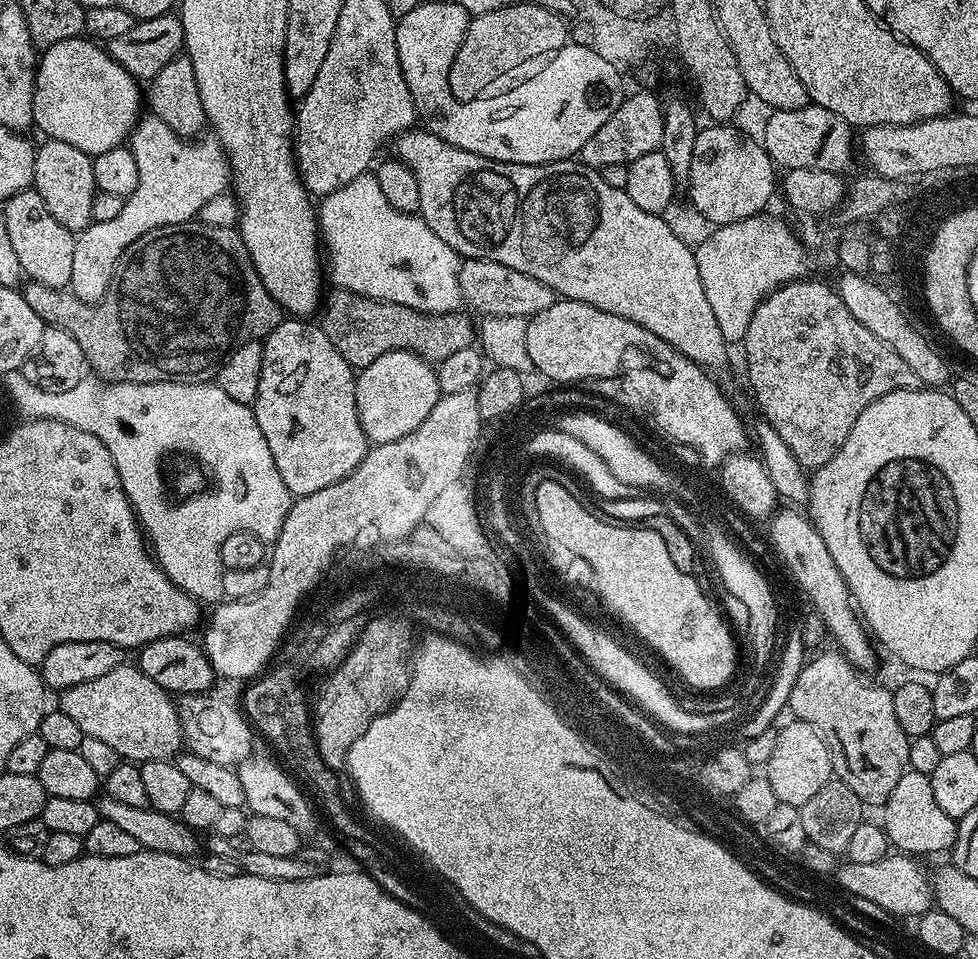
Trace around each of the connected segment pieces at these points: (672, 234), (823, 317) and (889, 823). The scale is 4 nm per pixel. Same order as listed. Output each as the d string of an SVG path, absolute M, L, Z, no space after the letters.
M409 130L400 133L395 137L394 145L396 144L396 152L394 152L395 159L404 163L410 171L414 174L414 178L418 178L418 198L420 199L419 215L423 216L426 226L430 230L434 230L434 234L438 234L438 238L442 238L442 242L446 242L446 246L450 246L462 258L469 260L489 260L490 262L498 262L502 266L510 266L510 270L518 270L518 274L526 274L530 278L538 278L538 282L546 282L546 286L550 286L550 290L554 290L557 297L565 300L577 300L578 302L586 302L590 306L594 306L598 310L606 310L606 314L618 314L618 318L626 318L630 322L638 322L638 326L642 326L642 330L650 330L650 334L658 334L658 338L662 338L662 342L666 342L670 346L674 346L674 350L678 350L686 358L690 358L696 364L700 365L705 370L716 370L712 368L724 368L728 364L728 352L730 346L722 338L722 330L718 330L718 322L714 319L714 314L710 310L710 302L706 302L706 290L702 290L702 278L698 274L698 262L696 261L695 251L671 228L670 225L664 221L663 215L647 212L638 206L634 206L634 202L630 202L630 198L624 193L624 190L614 190L614 186L608 185L599 170L591 168L588 164L581 164L579 159L573 158L570 160L559 160L558 162L546 162L545 164L511 164L510 162L502 162L501 160L491 160L485 156L474 154L470 150L462 150L458 146L454 146L450 142L446 142L442 138L438 138L434 133L427 130Z
M801 278L776 288L754 310L750 326L742 341L744 364L748 367L748 384L760 407L759 415L778 432L782 442L790 446L790 454L806 470L821 468L846 442L858 414L878 398L898 390L921 387L918 374L886 346L846 306L831 283Z
M909 770L898 778L898 786L890 790L890 798L882 805L884 817L884 833L888 836L888 843L897 853L911 854L916 858L932 856L935 852L947 853L956 841L957 821L950 818L939 807L934 799L934 790L930 790L930 782L925 773Z

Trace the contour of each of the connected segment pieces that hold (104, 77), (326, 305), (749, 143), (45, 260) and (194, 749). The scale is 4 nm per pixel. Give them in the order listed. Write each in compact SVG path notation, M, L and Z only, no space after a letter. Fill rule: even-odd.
M75 36L66 38L66 42L54 42L54 46L43 49L36 65L36 89L32 111L32 123L35 131L41 132L41 137L70 142L70 146L78 146L78 150L94 157L106 150L121 147L131 137L132 129L136 127L141 115L141 85L121 64L114 62L114 58L108 55L99 43Z
M336 288L329 296L327 293L322 304L323 312L324 317L319 317L318 323L323 328L326 338L330 338L330 342L334 342L338 354L342 354L342 358L346 358L346 362L356 370L370 366L370 362L374 362L374 358L382 358L382 354L392 350L406 350L418 354L423 360L438 362L442 358L454 354L457 350L473 347L478 336L477 325L474 320L472 324L470 317L463 316L463 311L419 312L410 306L398 306L394 302L382 302L374 298L359 296L345 288Z
M724 122L708 127L712 128L701 127L696 133L694 162L690 162L686 181L693 206L712 226L761 215L772 200L772 191L778 188L777 165L772 163L759 139L751 140L746 133L728 128L732 126Z
M34 190L19 192L3 201L2 214L6 218L6 231L10 234L10 243L22 262L25 277L31 283L67 289L70 285L70 269L74 263L76 236L50 214L42 194Z
M192 693L179 699L177 712L183 730L183 745L187 751L209 759L210 762L228 767L238 766L253 755L253 727L237 707L235 709L230 703L212 695Z

